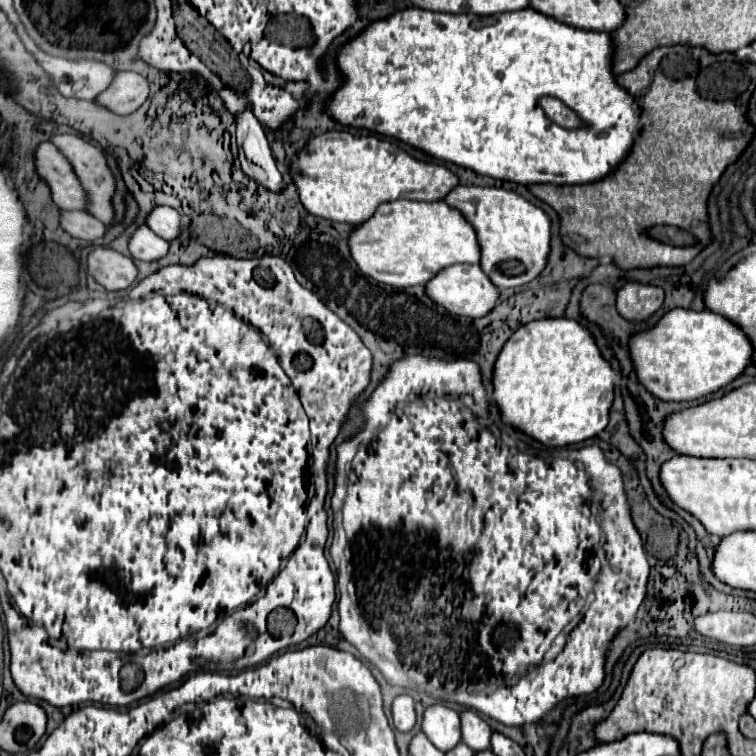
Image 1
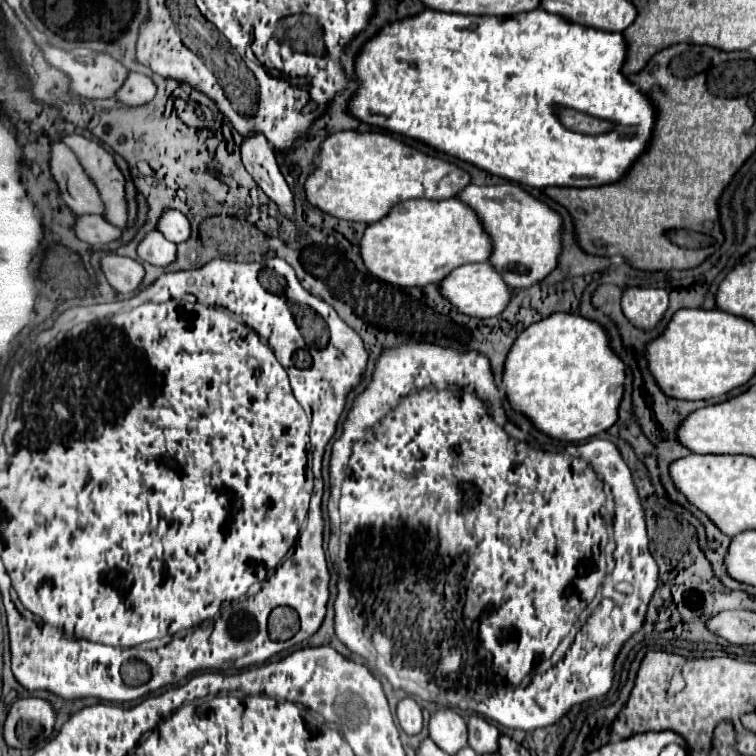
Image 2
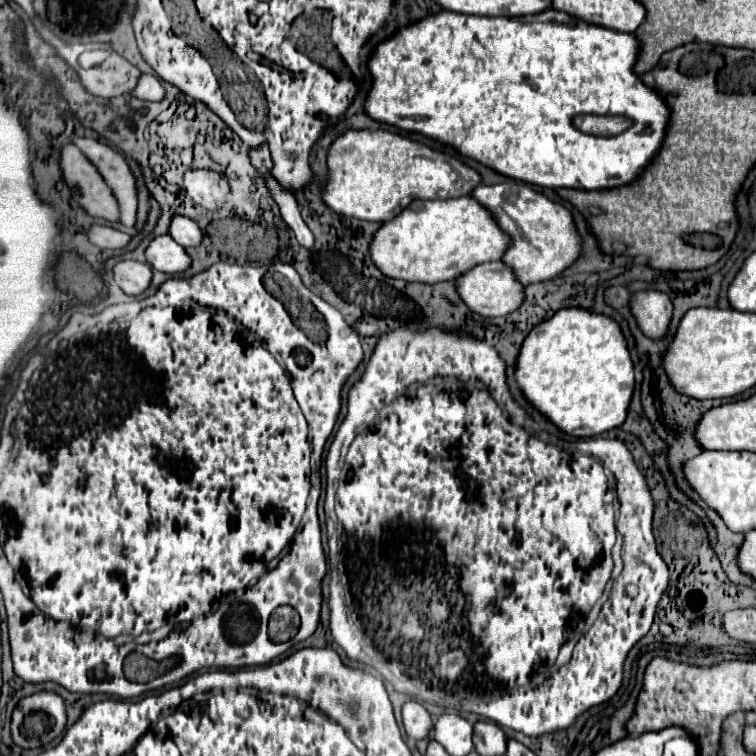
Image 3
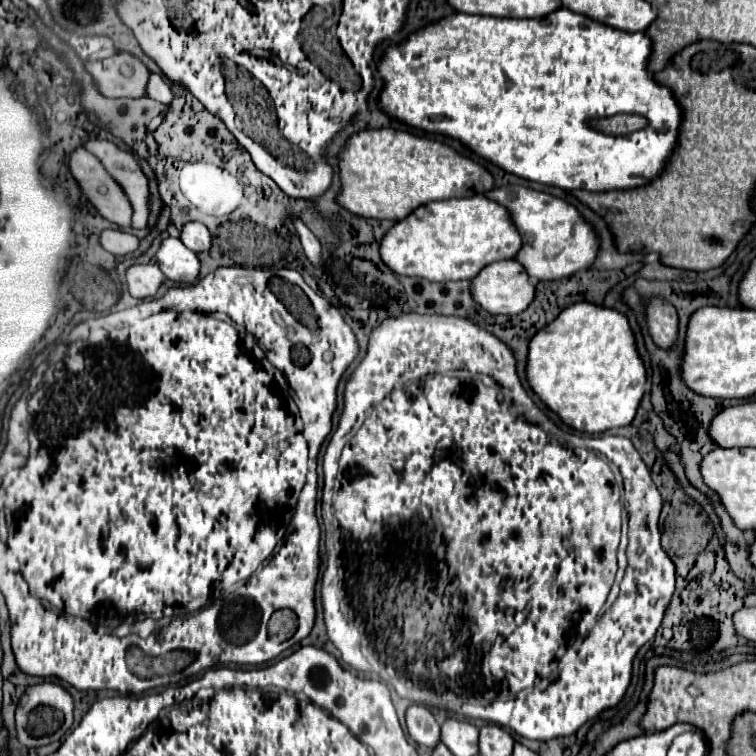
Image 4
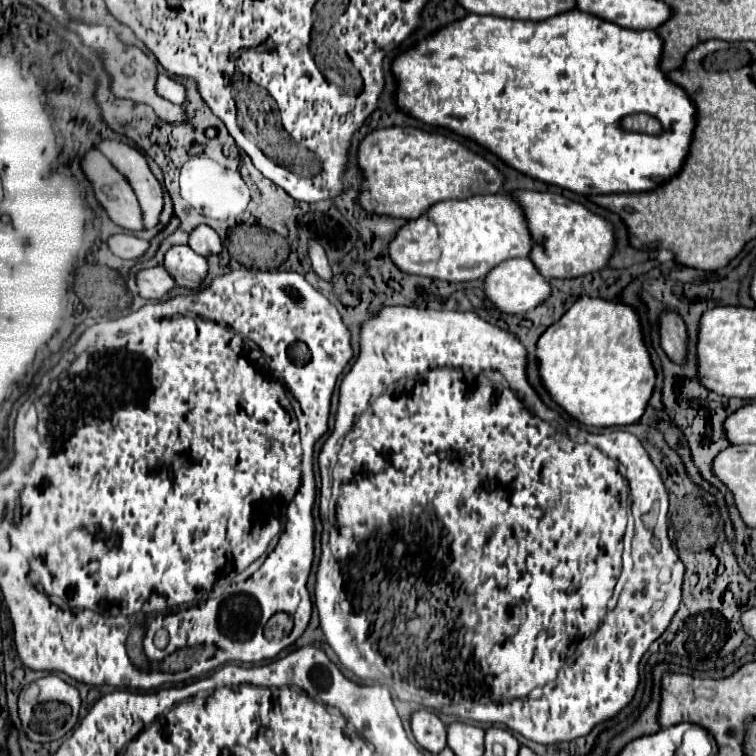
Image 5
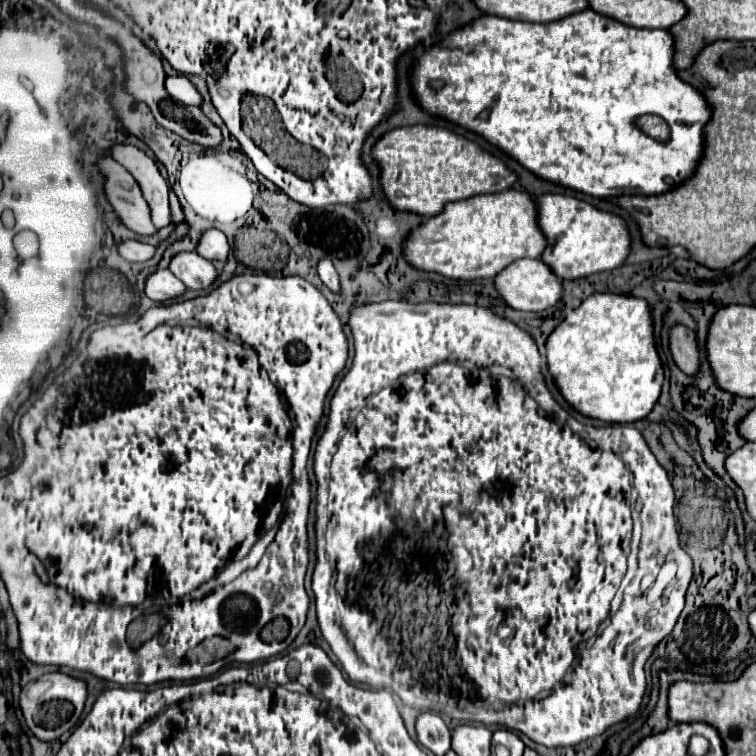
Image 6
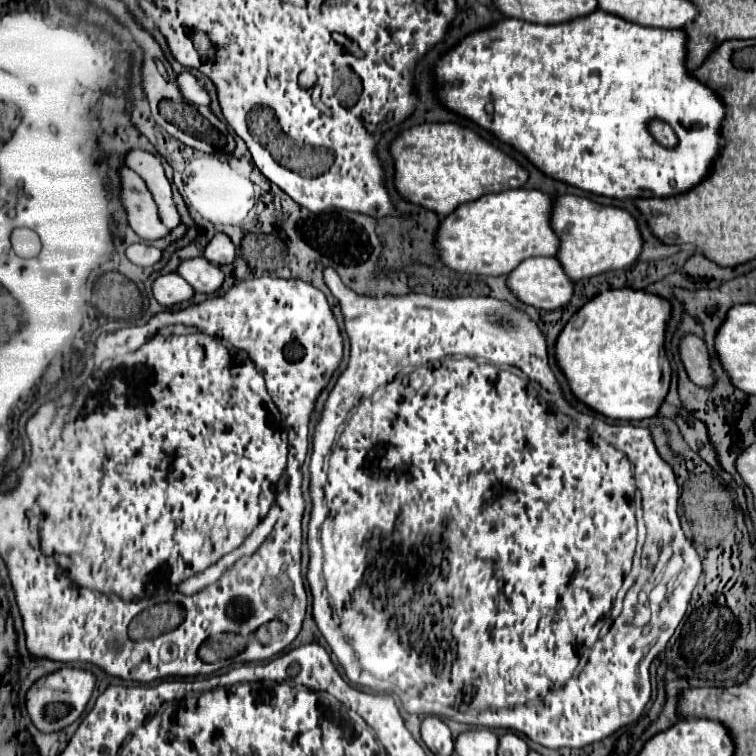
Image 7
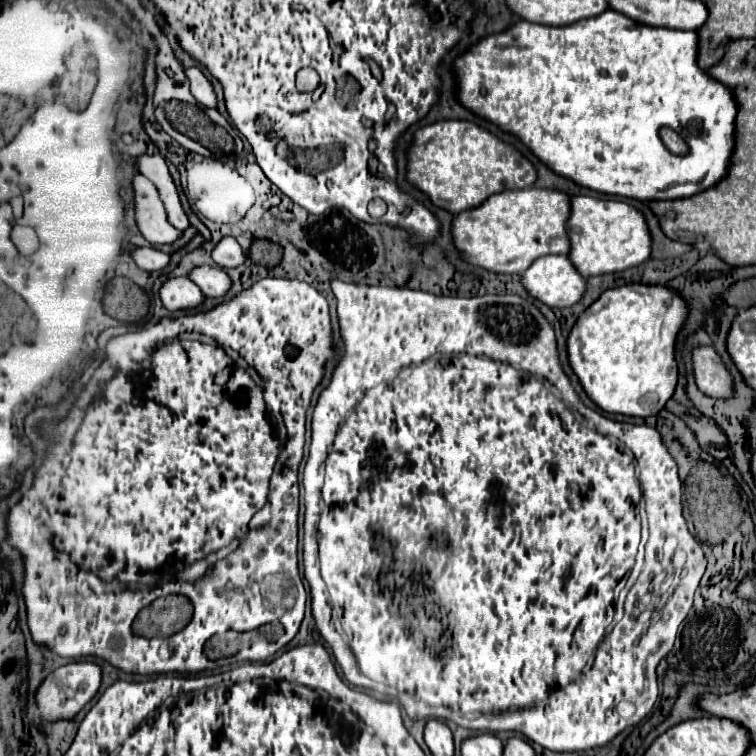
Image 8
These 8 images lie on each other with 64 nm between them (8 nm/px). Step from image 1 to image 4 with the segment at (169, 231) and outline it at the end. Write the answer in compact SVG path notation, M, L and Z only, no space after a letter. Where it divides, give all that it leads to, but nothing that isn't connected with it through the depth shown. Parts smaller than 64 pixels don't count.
M190 222L182 226L182 236L180 240L184 242L184 246L188 246L194 252L208 252L212 248L212 234L204 224L198 222Z

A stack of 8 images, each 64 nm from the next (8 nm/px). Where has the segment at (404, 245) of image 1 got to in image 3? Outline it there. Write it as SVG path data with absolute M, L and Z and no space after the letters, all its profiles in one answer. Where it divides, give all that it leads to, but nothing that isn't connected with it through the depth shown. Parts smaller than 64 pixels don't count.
M472 196L450 200L416 200L394 220L382 224L370 244L374 264L388 278L400 278L406 282L436 284L444 280L456 280L482 262L502 260L508 250L508 234L496 224L494 216L480 206Z

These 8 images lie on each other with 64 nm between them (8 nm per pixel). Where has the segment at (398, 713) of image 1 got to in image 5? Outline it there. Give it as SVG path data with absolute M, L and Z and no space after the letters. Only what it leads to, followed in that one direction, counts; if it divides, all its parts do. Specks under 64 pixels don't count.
M426 708L412 714L412 734L416 742L432 754L438 754L442 748L446 748L446 726L434 712Z

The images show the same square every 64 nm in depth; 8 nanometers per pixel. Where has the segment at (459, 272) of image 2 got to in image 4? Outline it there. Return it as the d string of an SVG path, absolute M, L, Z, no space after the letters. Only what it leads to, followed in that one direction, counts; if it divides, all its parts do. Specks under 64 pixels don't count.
M500 260L494 264L488 264L474 280L472 280L472 294L474 300L488 312L492 314L520 314L532 300L536 298L536 286L530 280L528 272L524 272L524 266L520 266L518 260Z

